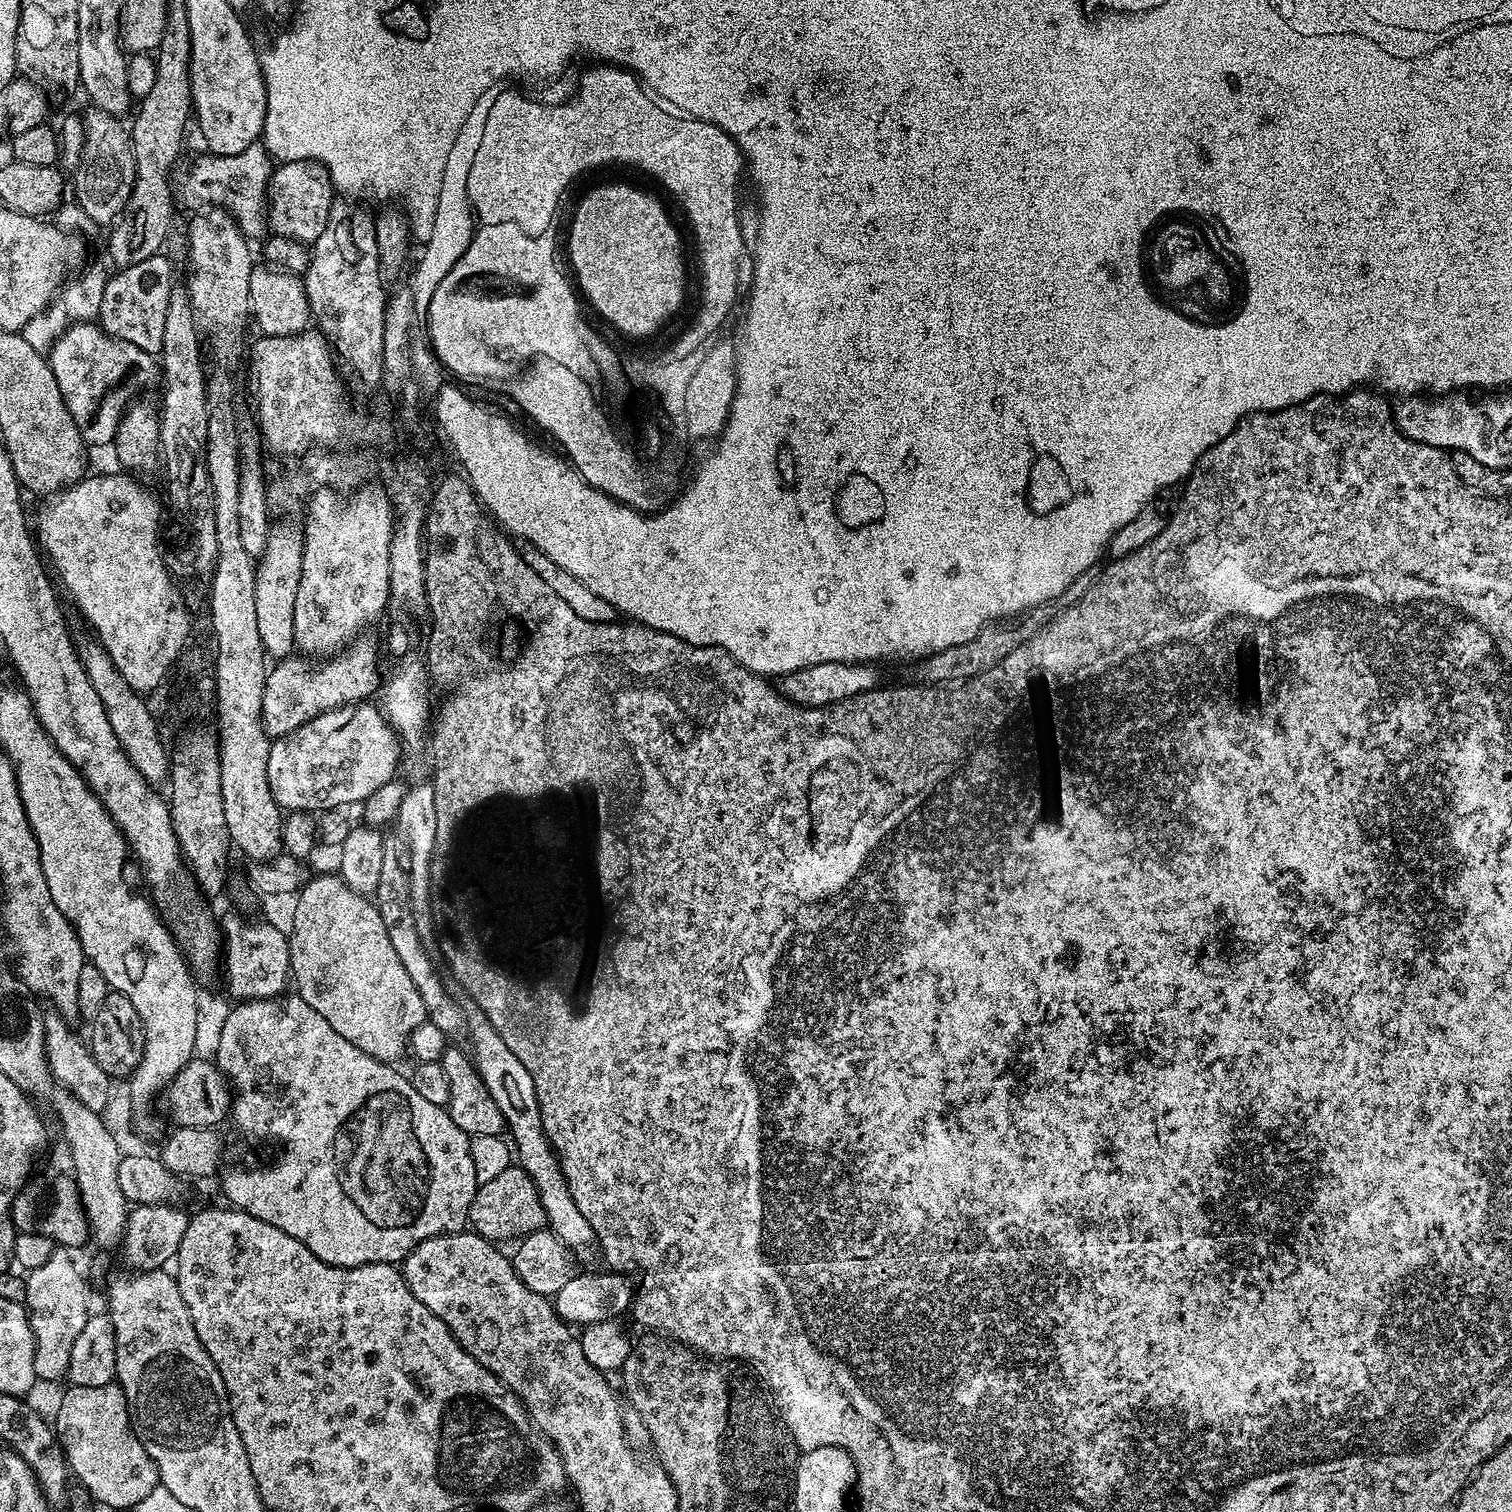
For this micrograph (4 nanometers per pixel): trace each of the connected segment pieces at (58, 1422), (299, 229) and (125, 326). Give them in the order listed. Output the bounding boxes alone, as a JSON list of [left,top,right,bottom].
[[54,1382,160,1510],[266,160,334,245],[98,254,174,354]]

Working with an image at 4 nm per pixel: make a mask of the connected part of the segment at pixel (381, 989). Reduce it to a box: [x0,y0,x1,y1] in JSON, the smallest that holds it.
[287,875,426,1062]

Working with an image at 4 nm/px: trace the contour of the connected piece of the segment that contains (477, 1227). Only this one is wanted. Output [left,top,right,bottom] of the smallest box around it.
[468,1166,545,1242]

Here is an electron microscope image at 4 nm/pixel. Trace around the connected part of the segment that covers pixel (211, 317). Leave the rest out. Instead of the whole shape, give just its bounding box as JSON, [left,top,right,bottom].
[186,206,254,368]

